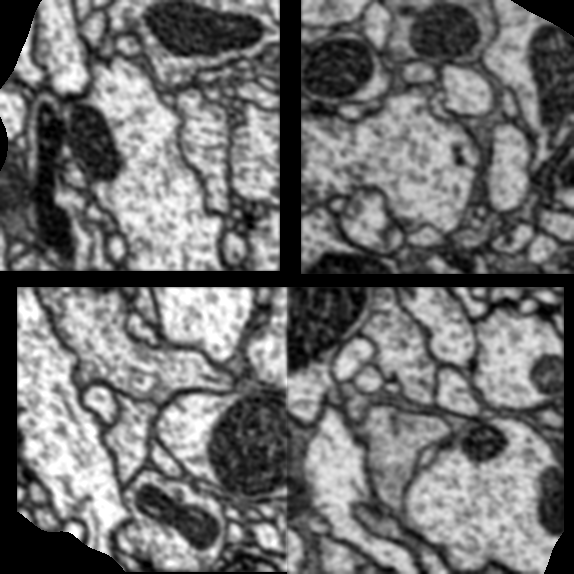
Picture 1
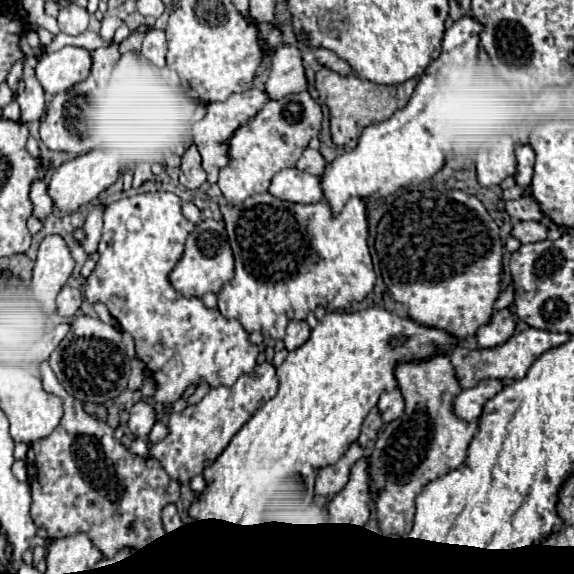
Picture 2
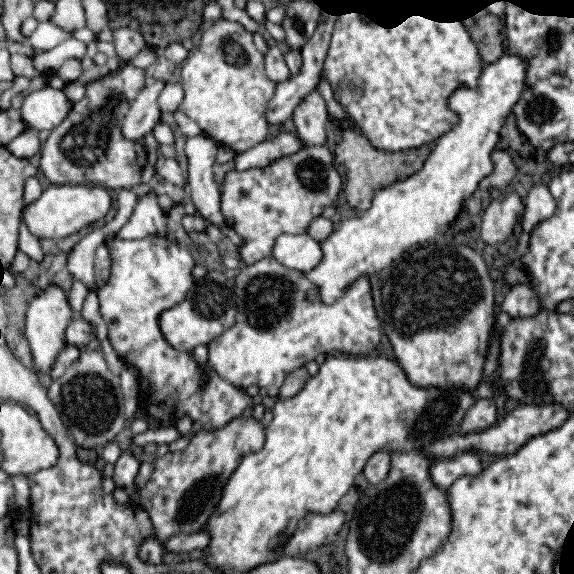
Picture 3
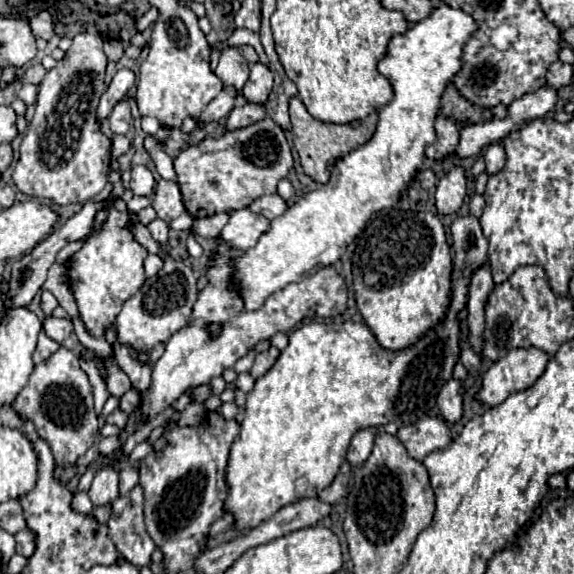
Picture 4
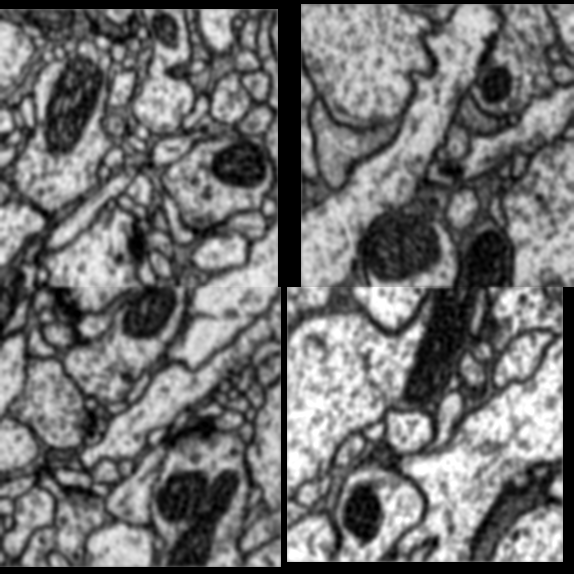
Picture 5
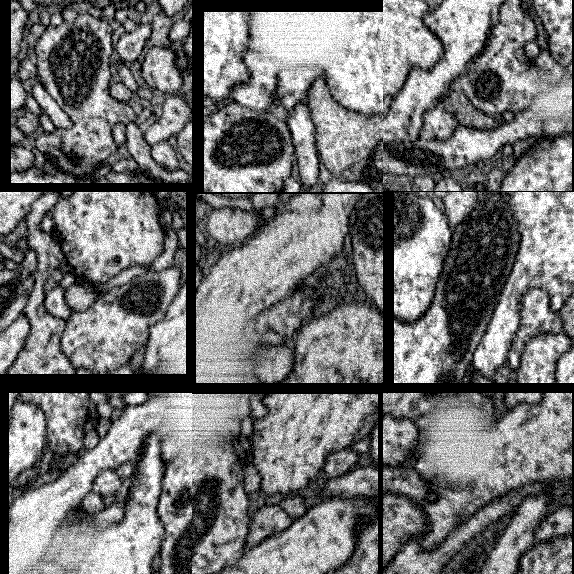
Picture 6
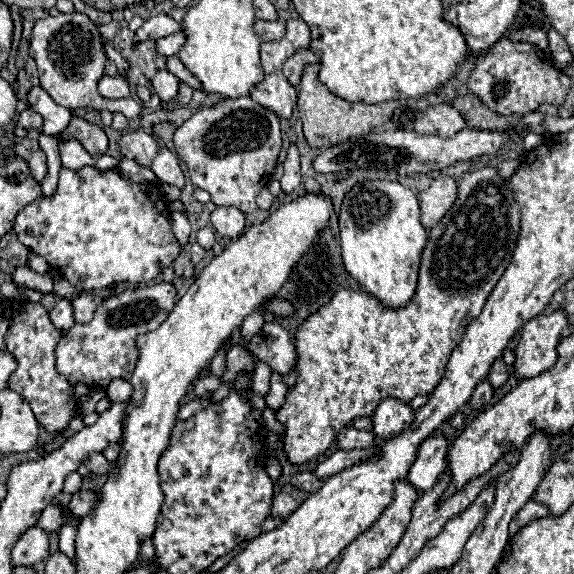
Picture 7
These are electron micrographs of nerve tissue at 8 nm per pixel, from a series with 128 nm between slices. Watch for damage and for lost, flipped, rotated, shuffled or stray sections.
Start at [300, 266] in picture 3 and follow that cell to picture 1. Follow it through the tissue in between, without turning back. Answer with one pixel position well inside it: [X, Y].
[355, 353]

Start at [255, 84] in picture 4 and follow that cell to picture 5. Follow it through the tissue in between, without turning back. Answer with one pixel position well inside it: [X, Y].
[259, 84]

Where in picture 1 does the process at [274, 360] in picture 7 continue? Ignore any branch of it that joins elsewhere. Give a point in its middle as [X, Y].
[234, 248]

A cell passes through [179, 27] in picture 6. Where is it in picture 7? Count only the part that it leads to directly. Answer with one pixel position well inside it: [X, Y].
[168, 46]

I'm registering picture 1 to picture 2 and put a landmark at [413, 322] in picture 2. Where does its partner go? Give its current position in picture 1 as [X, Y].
[205, 391]

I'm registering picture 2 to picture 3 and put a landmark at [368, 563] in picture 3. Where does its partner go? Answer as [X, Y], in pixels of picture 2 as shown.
[384, 499]

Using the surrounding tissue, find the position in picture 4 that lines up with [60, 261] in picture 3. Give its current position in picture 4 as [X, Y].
[28, 272]

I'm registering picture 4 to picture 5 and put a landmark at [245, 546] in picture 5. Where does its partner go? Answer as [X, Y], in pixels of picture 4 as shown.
[242, 547]

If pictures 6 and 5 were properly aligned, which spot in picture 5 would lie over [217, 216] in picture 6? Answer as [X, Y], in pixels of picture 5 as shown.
[195, 244]

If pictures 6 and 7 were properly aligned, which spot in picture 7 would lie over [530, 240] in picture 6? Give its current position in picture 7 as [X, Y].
[520, 236]

